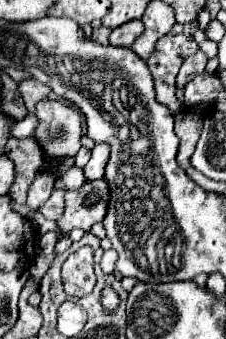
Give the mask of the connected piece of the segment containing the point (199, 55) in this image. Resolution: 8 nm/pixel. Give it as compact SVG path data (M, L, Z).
M199 50L195 52L193 56L189 56L181 70L179 70L179 76L177 76L177 86L185 86L189 80L193 80L195 76L199 76L203 70L205 70L205 64L207 64L207 56Z

